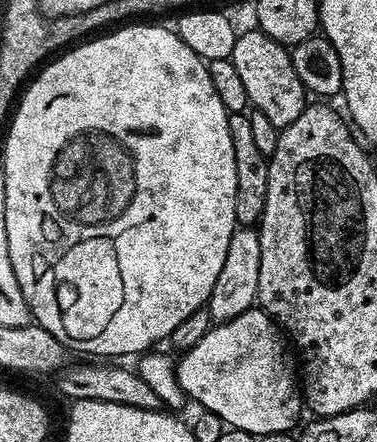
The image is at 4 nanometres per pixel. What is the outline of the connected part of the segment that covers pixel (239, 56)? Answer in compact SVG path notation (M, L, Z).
M261 30L240 34L235 38L229 60L236 66L240 82L244 82L244 90L248 90L253 111L264 114L268 122L272 122L272 126L279 130L300 118L308 103L308 93L300 78L296 78L296 70L292 70L292 58L287 45L268 38L268 34Z

